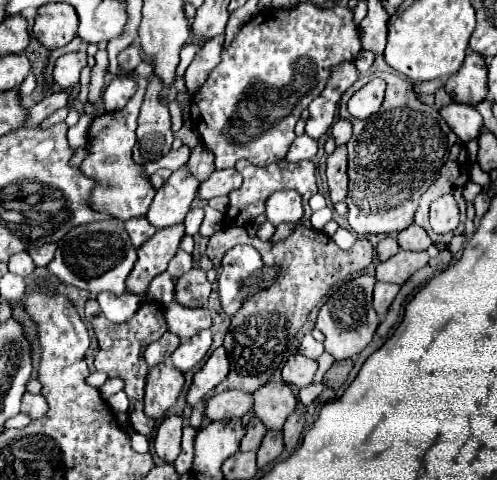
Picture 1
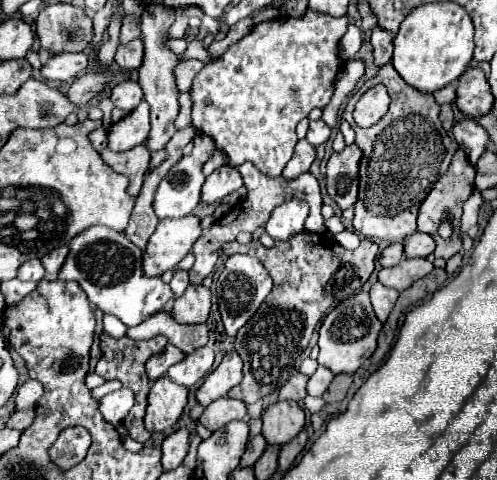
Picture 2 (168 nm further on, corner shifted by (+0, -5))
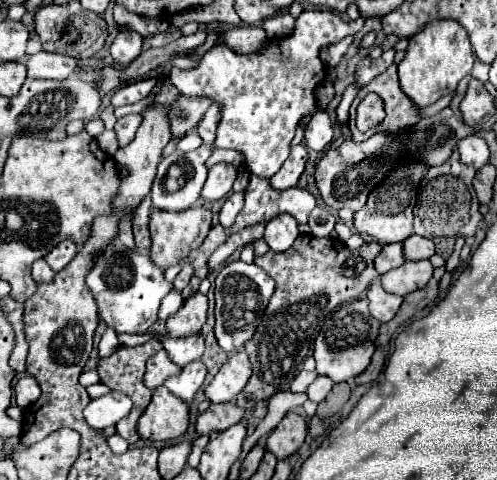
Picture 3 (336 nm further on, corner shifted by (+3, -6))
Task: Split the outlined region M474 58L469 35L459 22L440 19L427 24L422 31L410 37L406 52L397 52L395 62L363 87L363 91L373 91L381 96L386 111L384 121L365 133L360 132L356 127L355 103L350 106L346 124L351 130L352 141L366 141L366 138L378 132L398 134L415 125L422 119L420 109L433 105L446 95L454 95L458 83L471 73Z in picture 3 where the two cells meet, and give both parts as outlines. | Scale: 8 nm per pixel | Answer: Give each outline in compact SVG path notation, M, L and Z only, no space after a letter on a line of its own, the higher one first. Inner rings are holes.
M449 19L431 22L410 37L406 54L398 64L401 90L417 110L431 106L446 95L454 95L458 83L471 73L474 58L469 35L459 22Z
M399 51L395 55L395 62L387 68L381 75L375 77L373 81L363 87L363 91L373 91L379 94L386 111L384 121L375 125L365 133L357 130L355 120L355 103L349 109L349 118L346 122L351 130L352 141L363 142L374 133L386 132L386 134L398 134L409 126L415 125L422 117L420 110L408 99L401 90L398 79L398 64L403 60L406 52Z

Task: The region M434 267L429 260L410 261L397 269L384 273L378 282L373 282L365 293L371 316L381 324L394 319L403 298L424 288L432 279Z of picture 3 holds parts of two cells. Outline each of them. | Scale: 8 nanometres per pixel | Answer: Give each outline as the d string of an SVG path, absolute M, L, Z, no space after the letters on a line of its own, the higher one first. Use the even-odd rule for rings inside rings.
M405 260L401 267L384 273L379 282L387 293L405 298L409 293L424 288L432 279L433 272L429 260Z
M379 281L372 283L364 297L368 300L371 316L381 324L388 323L396 317L404 298L387 293Z

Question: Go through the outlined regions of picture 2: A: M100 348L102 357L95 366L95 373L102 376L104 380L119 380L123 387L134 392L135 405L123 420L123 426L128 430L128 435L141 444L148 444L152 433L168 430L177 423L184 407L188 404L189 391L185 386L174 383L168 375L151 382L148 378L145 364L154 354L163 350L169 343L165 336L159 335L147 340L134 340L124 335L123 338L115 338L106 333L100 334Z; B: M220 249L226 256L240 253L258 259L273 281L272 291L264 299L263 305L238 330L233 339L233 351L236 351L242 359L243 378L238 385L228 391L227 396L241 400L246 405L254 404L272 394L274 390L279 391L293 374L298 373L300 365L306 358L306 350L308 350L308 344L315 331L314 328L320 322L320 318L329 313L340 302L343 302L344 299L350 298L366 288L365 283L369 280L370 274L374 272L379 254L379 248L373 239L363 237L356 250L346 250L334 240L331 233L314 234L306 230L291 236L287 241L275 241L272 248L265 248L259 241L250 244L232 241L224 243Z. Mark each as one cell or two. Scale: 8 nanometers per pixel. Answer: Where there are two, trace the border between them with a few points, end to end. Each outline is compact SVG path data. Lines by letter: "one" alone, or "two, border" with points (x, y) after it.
A: two, border (151, 382), (146, 397), (143, 418), (143, 425), (151, 433)
B: one

